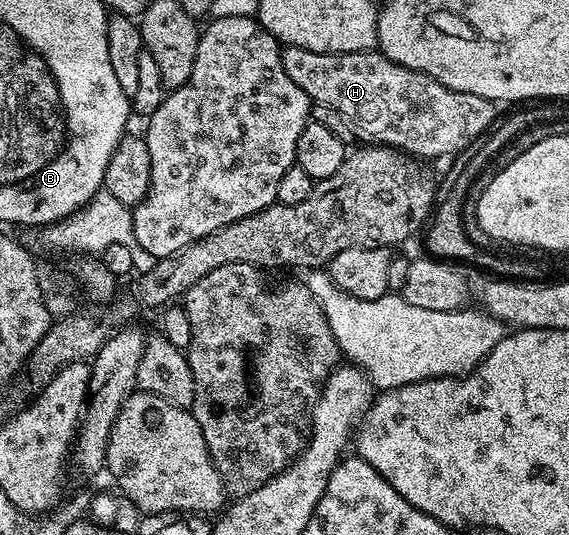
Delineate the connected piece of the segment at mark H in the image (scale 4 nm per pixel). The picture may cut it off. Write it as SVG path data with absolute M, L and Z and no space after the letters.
M286 45L282 49L281 61L287 76L307 94L310 101L331 106L343 114L358 139L373 138L375 140L372 141L380 145L402 150L415 158L439 158L457 154L473 142L475 144L496 121L497 106L494 101L475 94L464 94L463 91L453 91L429 75L399 66L379 50L331 53Z

